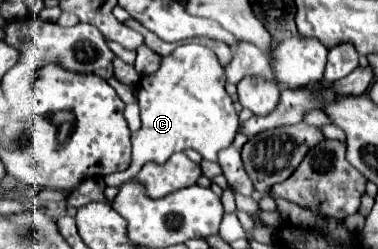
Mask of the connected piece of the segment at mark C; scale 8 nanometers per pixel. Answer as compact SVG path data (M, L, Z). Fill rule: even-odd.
M196 42L180 44L172 54L162 58L158 72L140 78L138 106L142 126L132 132L132 164L124 172L104 178L106 186L120 186L144 166L144 162L166 162L174 152L186 148L196 150L202 158L216 162L218 152L228 148L238 130L238 114L234 112L232 98L224 90L224 68L216 54Z

